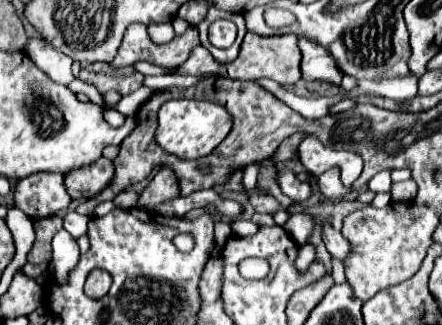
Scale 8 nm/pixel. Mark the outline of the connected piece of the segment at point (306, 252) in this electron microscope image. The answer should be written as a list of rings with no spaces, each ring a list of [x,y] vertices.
[[[306,242],[306,244],[300,248],[300,256],[298,256],[298,260],[296,260],[296,268],[300,268],[300,270],[308,268],[308,264],[310,264],[314,258],[316,258],[316,246],[314,246],[312,242]]]

